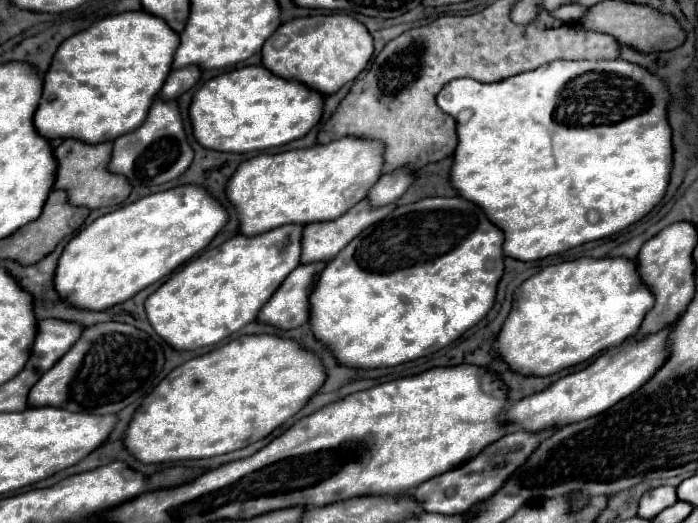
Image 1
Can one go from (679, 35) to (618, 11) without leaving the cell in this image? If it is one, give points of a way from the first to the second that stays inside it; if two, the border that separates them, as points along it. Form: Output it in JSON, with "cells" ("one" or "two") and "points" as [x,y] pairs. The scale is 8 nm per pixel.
{"cells":"one","points":[[648,25]]}

